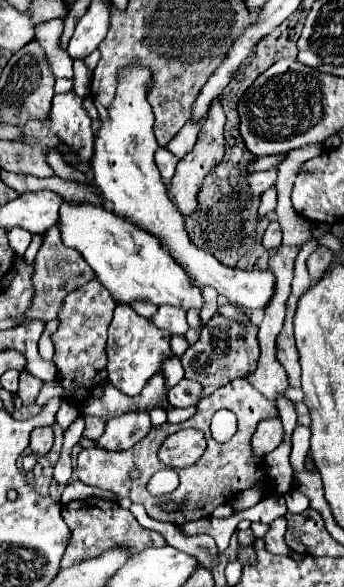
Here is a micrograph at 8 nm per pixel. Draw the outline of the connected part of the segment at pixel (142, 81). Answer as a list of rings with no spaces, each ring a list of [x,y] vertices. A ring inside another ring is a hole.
[[[135,64],[127,66],[119,74],[117,96],[109,108],[109,122],[103,122],[97,140],[95,140],[95,158],[93,172],[95,184],[103,196],[113,204],[113,212],[139,228],[149,230],[159,238],[161,248],[165,248],[199,286],[213,286],[221,296],[231,304],[245,308],[265,308],[273,296],[275,278],[271,272],[249,272],[239,268],[229,268],[221,264],[213,254],[199,250],[185,230],[185,218],[175,208],[165,182],[159,176],[157,164],[153,160],[155,150],[159,148],[153,134],[153,112],[145,100],[147,88],[151,84],[151,72]]]

